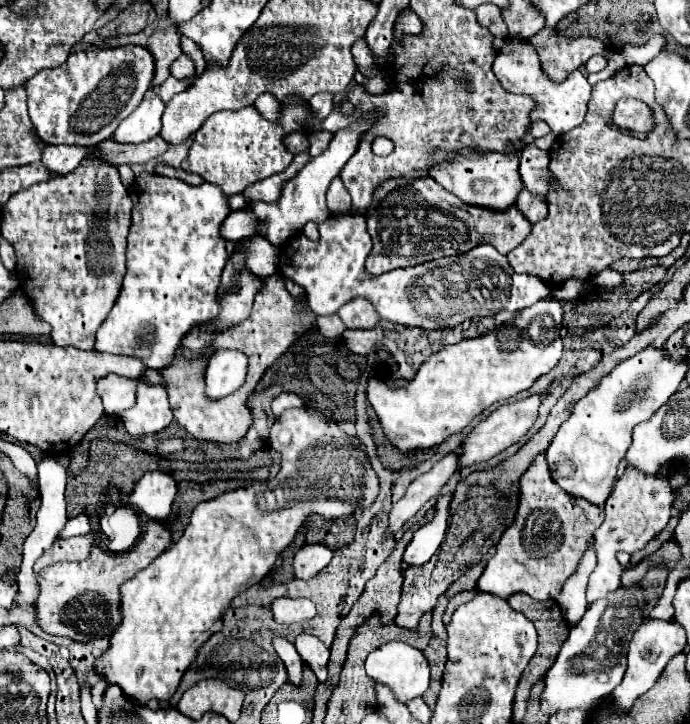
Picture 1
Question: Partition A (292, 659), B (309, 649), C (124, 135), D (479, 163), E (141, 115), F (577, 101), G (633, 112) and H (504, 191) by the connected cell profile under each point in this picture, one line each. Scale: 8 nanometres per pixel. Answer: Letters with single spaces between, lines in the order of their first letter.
A
B
C E
D H
F
G

